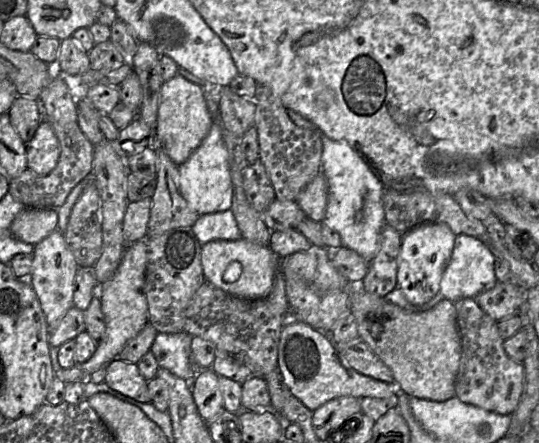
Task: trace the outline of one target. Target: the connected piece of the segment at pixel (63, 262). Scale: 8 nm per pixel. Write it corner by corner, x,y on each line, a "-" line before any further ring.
56,229
34,245
33,270
29,282
35,290
50,331
55,329
66,312
74,306
74,281
79,266
66,245
64,235

